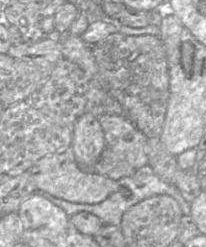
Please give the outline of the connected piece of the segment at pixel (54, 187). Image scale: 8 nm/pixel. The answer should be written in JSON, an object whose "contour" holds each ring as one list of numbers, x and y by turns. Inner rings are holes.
{"contour":[[71,149,40,159,30,168,29,172,37,190,44,191,53,197,72,203,97,204,107,199,119,189,118,182,114,180,98,174,82,172,77,166]]}

